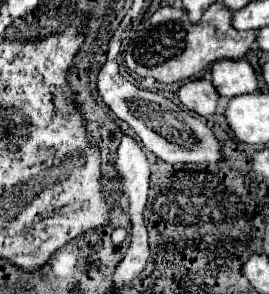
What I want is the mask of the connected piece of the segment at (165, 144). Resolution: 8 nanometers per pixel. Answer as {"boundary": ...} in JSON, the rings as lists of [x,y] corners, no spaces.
{"boundary":[[[115,32],[109,42],[109,52],[107,52],[107,62],[101,68],[97,76],[97,92],[101,100],[109,106],[109,110],[125,122],[143,142],[143,146],[153,152],[157,158],[169,164],[215,164],[221,162],[221,148],[215,138],[215,134],[205,126],[201,118],[195,118],[187,110],[175,110],[175,104],[161,96],[153,94],[149,90],[141,90],[129,80],[125,80],[119,74],[117,57],[120,53],[123,32]]]}

